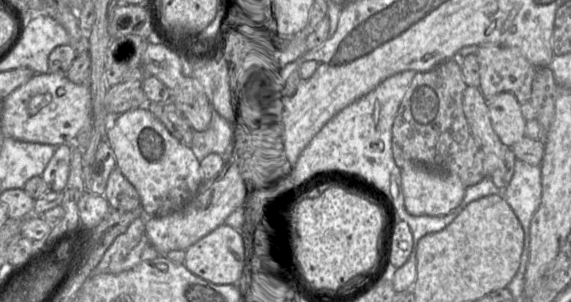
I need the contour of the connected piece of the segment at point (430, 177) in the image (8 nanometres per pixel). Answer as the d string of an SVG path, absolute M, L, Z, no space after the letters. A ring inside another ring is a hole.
M419 164L403 166L401 181L405 208L412 215L443 216L461 204L466 190L458 176Z

